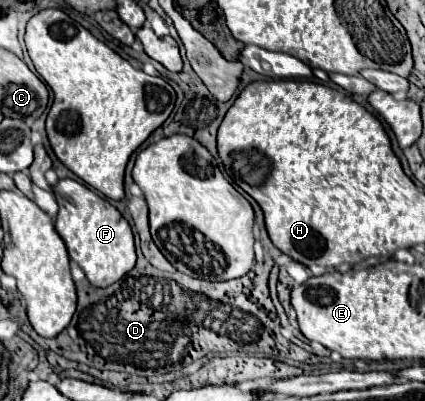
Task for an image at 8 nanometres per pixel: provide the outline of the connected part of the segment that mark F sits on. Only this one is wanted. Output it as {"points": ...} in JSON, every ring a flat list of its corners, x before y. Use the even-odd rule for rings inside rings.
{"points":[[64,178,52,188,56,202,60,206,56,216,56,232,62,236,70,261,84,270,86,278,92,286,106,288,118,282,124,274,128,274,136,264,134,236,130,224,122,218,122,214,100,194,90,190,78,180]]}

